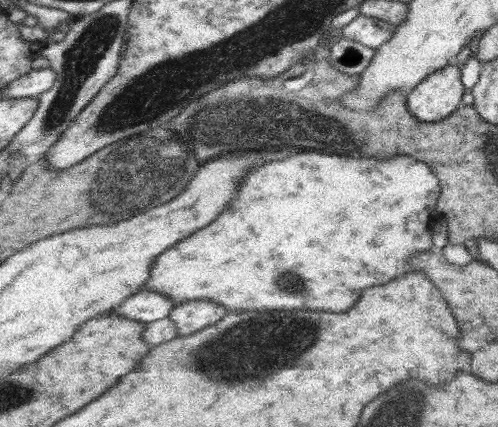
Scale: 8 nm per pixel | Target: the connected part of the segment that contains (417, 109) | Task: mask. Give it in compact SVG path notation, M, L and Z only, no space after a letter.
M451 61L444 68L440 68L428 74L420 84L417 84L407 94L407 109L412 116L424 122L436 122L449 117L458 106L462 104L462 96L465 94L465 88L460 80L461 70Z

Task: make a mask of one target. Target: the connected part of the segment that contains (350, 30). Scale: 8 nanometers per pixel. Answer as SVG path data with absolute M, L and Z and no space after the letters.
M358 15L342 27L342 34L348 40L355 40L372 49L384 44L394 31L394 24L364 15Z

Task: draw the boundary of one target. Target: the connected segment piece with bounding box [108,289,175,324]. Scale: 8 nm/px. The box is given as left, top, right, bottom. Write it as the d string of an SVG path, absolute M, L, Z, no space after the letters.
M144 289L124 302L124 305L108 314L148 324L169 318L174 310L174 300L170 296L158 294L158 291Z

